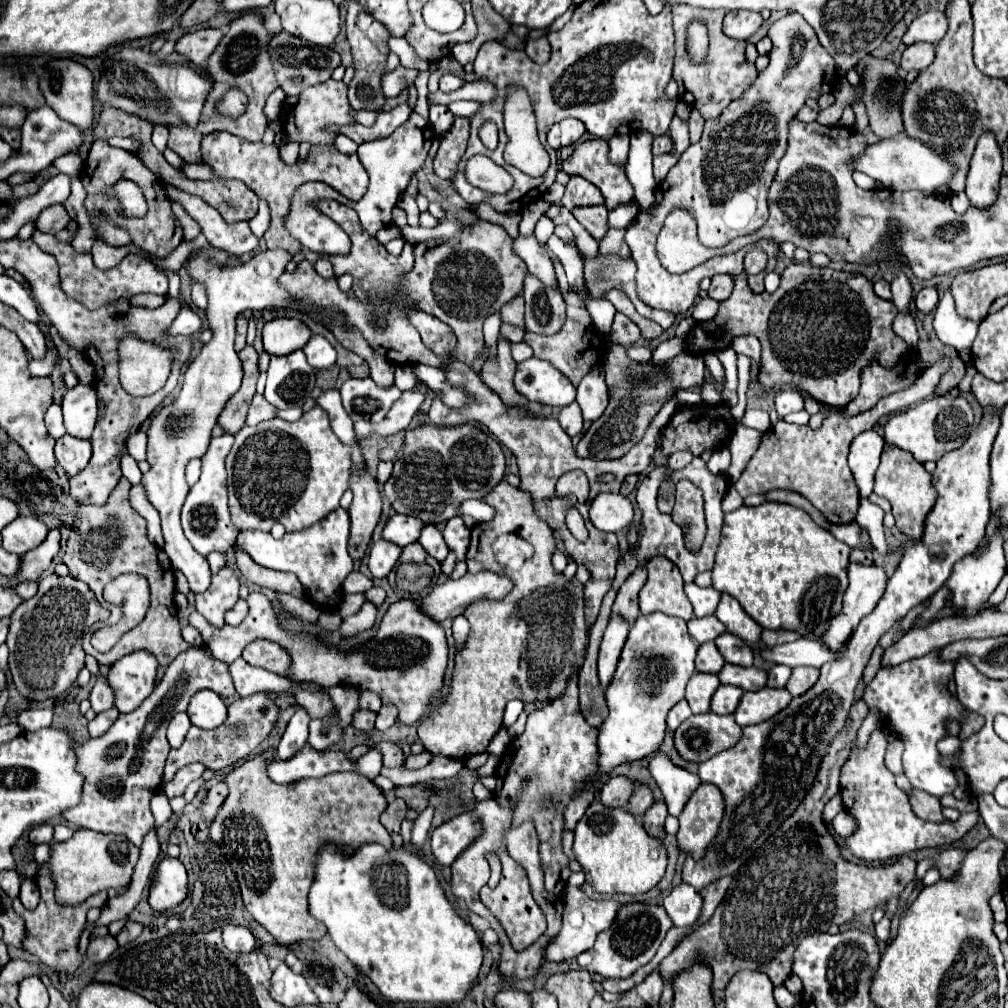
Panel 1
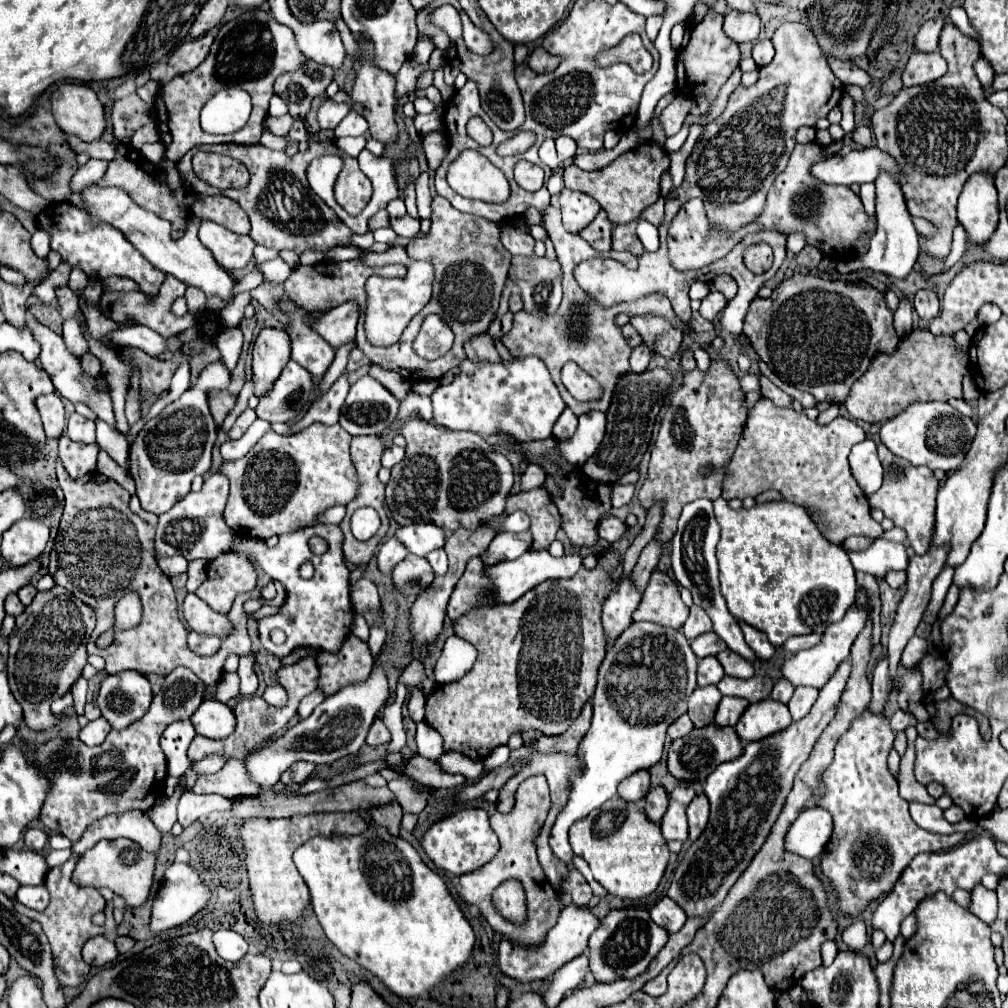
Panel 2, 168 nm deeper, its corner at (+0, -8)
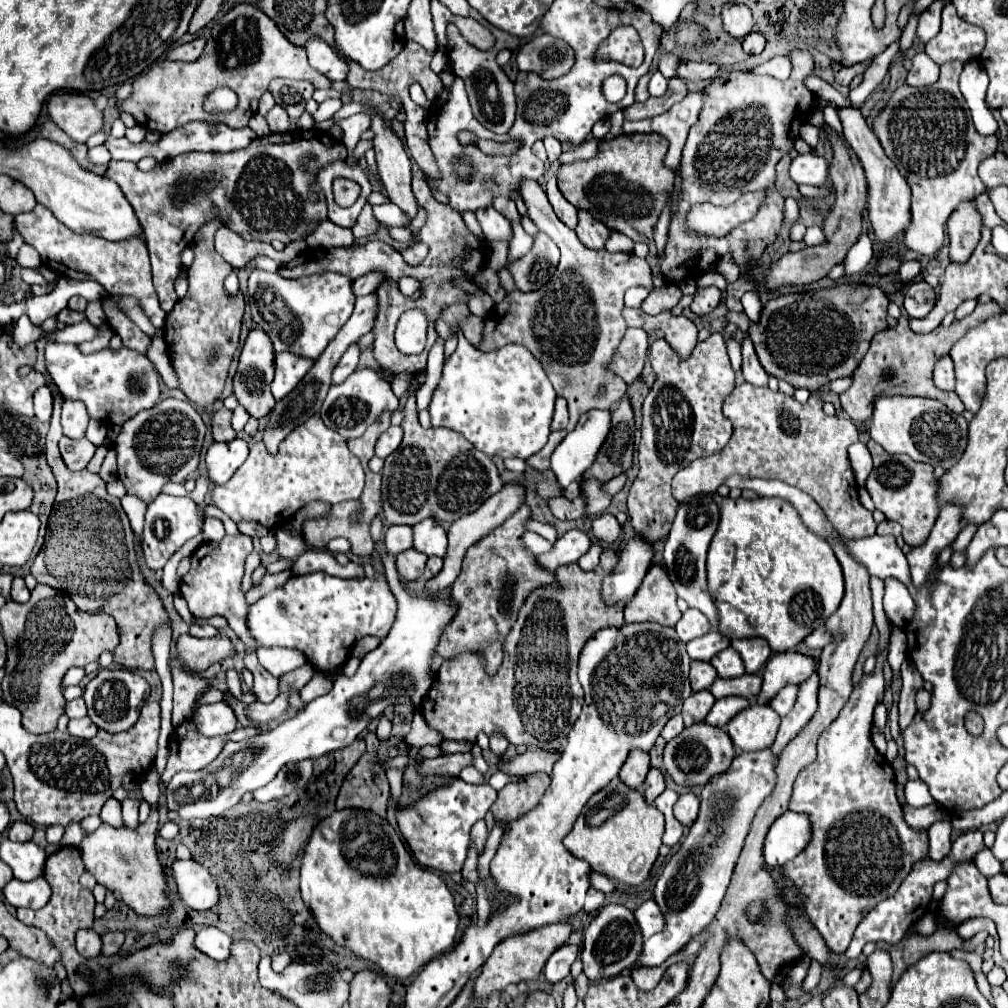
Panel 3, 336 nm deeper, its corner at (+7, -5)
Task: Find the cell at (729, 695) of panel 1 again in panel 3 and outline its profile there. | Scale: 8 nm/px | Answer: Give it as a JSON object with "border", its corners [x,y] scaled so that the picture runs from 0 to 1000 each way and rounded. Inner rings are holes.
{"border":[[[717,691],[711,693],[709,699],[705,701],[703,709],[699,711],[699,717],[707,719],[707,721],[719,721],[723,717],[723,713],[729,711],[731,705],[737,705],[743,699],[743,695],[739,691]]]}

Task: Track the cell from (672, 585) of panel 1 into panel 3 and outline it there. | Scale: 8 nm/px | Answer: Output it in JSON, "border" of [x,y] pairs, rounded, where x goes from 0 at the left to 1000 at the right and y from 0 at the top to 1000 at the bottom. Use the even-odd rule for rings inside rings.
{"border":[[[648,561],[630,592],[620,600],[620,618],[638,618],[650,616],[656,620],[670,622],[676,614],[676,606],[672,602],[672,590],[668,578],[664,576],[658,563]]]}

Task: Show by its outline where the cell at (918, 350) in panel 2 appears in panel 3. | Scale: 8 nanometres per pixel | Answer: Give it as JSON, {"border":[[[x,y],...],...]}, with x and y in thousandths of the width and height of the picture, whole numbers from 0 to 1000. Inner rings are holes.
{"border":[[[987,299],[977,301],[977,303],[969,303],[967,309],[961,314],[957,314],[953,318],[945,318],[943,324],[930,324],[926,328],[926,332],[912,332],[912,330],[904,328],[902,314],[894,313],[890,324],[876,326],[874,330],[870,330],[866,334],[860,352],[856,354],[854,362],[846,370],[844,384],[832,392],[836,408],[846,418],[860,418],[866,410],[866,402],[868,402],[870,394],[874,394],[874,392],[878,392],[878,394],[884,394],[884,392],[914,392],[914,394],[924,394],[924,396],[930,396],[930,398],[938,400],[945,410],[955,410],[957,404],[955,404],[953,396],[949,394],[949,390],[934,388],[932,384],[928,384],[926,364],[934,354],[941,352],[943,344],[963,324],[969,324],[971,320],[975,320],[985,311],[993,311],[993,305]]]}

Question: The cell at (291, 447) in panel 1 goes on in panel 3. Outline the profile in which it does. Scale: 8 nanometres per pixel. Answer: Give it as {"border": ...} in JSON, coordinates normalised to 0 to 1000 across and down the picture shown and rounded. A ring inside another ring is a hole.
{"border":[[[313,410],[279,438],[273,451],[265,447],[261,438],[251,438],[245,457],[225,481],[209,485],[209,501],[217,503],[233,519],[253,517],[265,525],[279,525],[305,497],[316,495],[332,501],[344,495],[356,495],[360,479],[360,463],[354,453],[348,453],[342,436],[330,426],[324,426],[316,410]]]}

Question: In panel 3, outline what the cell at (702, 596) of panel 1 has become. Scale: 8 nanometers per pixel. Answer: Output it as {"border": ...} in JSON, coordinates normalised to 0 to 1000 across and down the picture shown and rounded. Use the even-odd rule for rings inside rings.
{"border":[[[682,604],[678,608],[678,612],[674,614],[674,618],[670,620],[670,626],[672,626],[674,634],[680,638],[680,636],[686,636],[686,634],[701,628],[703,618],[699,616],[699,610],[695,610],[691,604]]]}

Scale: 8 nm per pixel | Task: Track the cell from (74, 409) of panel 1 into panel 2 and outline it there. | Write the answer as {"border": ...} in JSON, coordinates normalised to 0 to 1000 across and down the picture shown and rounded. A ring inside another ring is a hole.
{"border":[[[73,409],[67,415],[65,431],[73,438],[93,438],[93,419],[91,417],[85,417],[83,413],[79,413],[77,409]]]}

